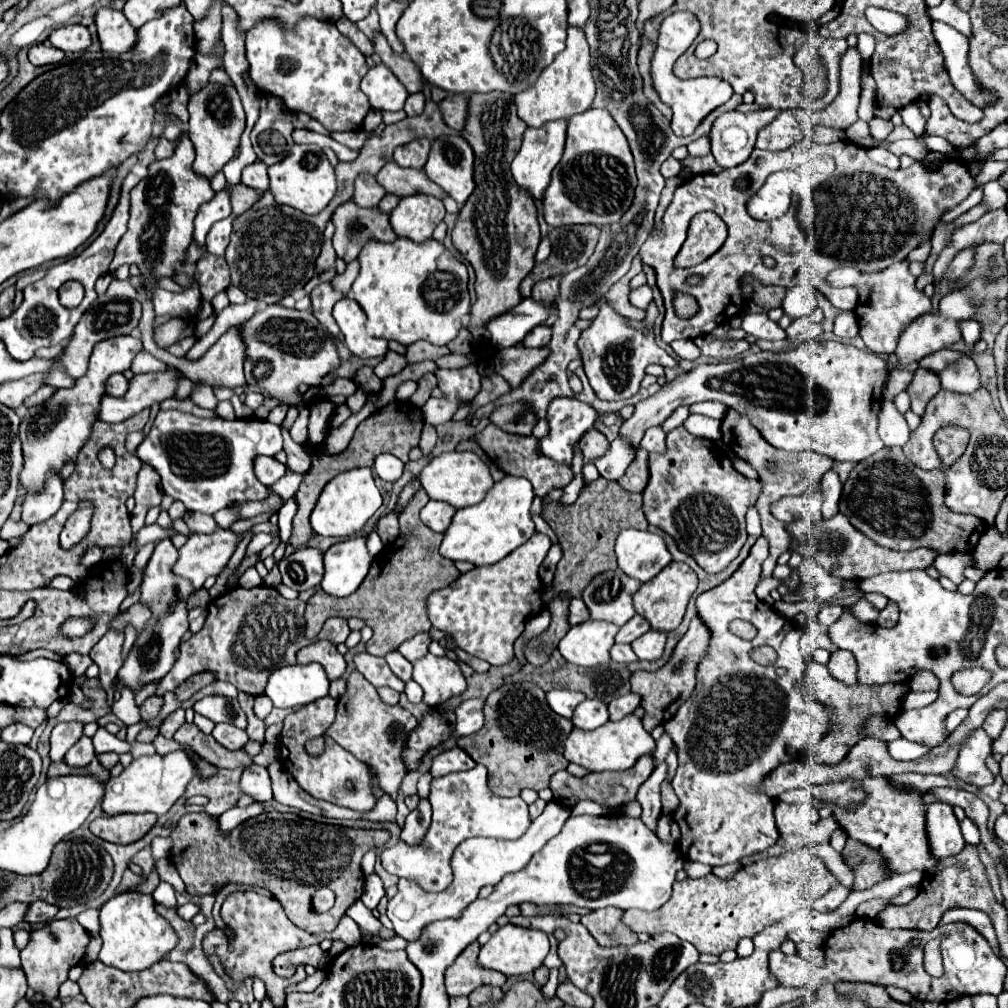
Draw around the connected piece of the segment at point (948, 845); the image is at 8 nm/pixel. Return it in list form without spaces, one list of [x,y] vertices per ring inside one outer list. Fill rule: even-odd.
[[[944,803],[928,805],[926,827],[932,855],[944,859],[962,851],[964,837],[960,833],[960,823],[950,805]]]

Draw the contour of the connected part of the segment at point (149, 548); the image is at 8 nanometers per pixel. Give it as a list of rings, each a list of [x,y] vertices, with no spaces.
[[[148,543],[141,547],[133,561],[133,565],[138,567],[142,573],[144,573],[144,569],[154,551],[155,544]]]

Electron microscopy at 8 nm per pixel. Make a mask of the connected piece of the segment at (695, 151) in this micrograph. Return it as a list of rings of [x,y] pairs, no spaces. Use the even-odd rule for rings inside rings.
[[[703,136],[702,139],[688,144],[688,153],[694,157],[702,157],[702,155],[710,154],[711,145],[709,136]]]

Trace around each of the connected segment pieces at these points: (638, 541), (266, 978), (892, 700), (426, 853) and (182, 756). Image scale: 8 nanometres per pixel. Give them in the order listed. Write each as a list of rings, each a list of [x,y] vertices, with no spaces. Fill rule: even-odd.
[[[624,529],[616,539],[618,567],[632,579],[650,581],[670,561],[672,555],[660,535],[638,529]]]
[[[234,891],[226,897],[226,901],[222,903],[222,909],[220,909],[220,915],[222,915],[222,921],[226,923],[226,929],[232,931],[232,937],[228,939],[226,935],[226,929],[214,929],[210,931],[204,941],[202,941],[202,947],[204,947],[204,953],[206,957],[212,957],[216,955],[224,967],[224,973],[234,981],[234,983],[244,983],[244,979],[262,979],[266,983],[266,989],[268,989],[268,995],[270,999],[274,1001],[274,1005],[282,1005],[284,1003],[284,989],[290,985],[290,983],[300,983],[306,979],[306,973],[304,973],[304,965],[300,965],[296,969],[296,975],[290,977],[290,979],[282,979],[278,977],[274,971],[272,971],[272,959],[282,953],[282,951],[288,951],[288,949],[296,949],[296,947],[304,947],[304,945],[318,945],[322,939],[342,939],[348,947],[352,945],[358,945],[360,943],[360,929],[358,925],[348,917],[344,915],[338,923],[338,927],[332,931],[332,933],[322,933],[322,935],[310,935],[302,929],[298,929],[286,915],[284,915],[284,909],[280,907],[280,903],[274,899],[274,897],[264,897],[264,895],[258,895],[254,891]]]
[[[810,663],[808,669],[804,671],[802,679],[800,679],[800,689],[804,691],[804,695],[808,699],[816,699],[818,703],[824,703],[824,705],[832,707],[832,711],[834,711],[834,729],[828,735],[824,735],[822,739],[818,739],[812,747],[806,747],[806,749],[794,753],[792,761],[801,761],[812,756],[816,763],[840,763],[840,759],[844,759],[846,753],[862,739],[862,735],[858,735],[858,733],[860,733],[860,727],[864,725],[868,715],[878,713],[884,719],[894,719],[900,713],[902,697],[906,695],[908,685],[906,683],[874,685],[874,687],[844,685],[842,681],[838,681],[830,675],[826,665]]]
[[[476,765],[470,771],[458,771],[432,779],[430,783],[432,823],[416,845],[398,841],[394,847],[384,849],[380,859],[382,867],[398,877],[410,879],[424,891],[444,891],[452,883],[452,871],[448,871],[448,857],[466,837],[496,837],[518,839],[530,827],[528,805],[520,797],[496,797],[486,787],[486,767]]]
[[[186,749],[172,751],[164,757],[154,753],[154,755],[142,755],[138,759],[132,759],[132,763],[118,777],[108,779],[102,809],[108,815],[150,811],[150,813],[156,813],[158,817],[162,817],[186,793],[186,785],[196,775],[196,769],[198,769],[196,755],[192,757]]]

